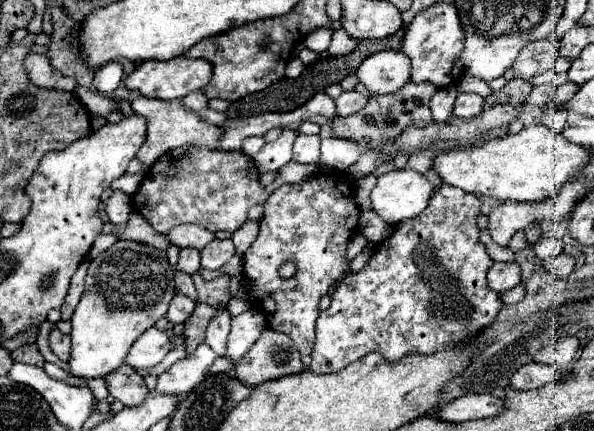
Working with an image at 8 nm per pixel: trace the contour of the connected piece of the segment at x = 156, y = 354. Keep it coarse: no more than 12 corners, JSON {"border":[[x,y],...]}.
{"border":[[155,327],[133,343],[125,363],[133,369],[157,365],[179,337]]}

